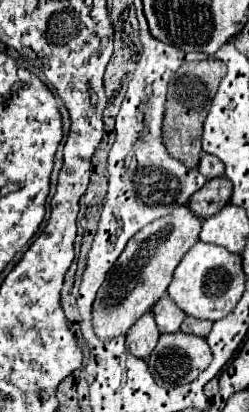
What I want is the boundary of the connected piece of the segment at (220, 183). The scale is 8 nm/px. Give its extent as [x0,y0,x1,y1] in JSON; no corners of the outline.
[188,176,232,220]

